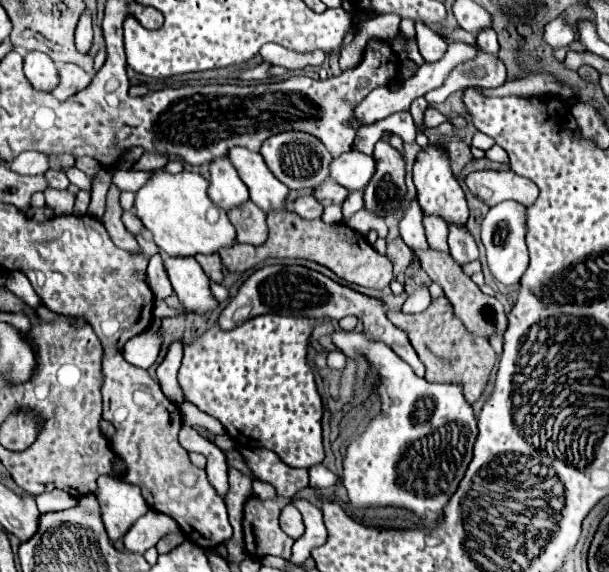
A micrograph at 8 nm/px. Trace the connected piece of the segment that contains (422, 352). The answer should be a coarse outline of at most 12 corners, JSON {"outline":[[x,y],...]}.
{"outline":[[446,295],[422,313],[388,311],[428,381],[480,399],[496,353],[468,333]]}

